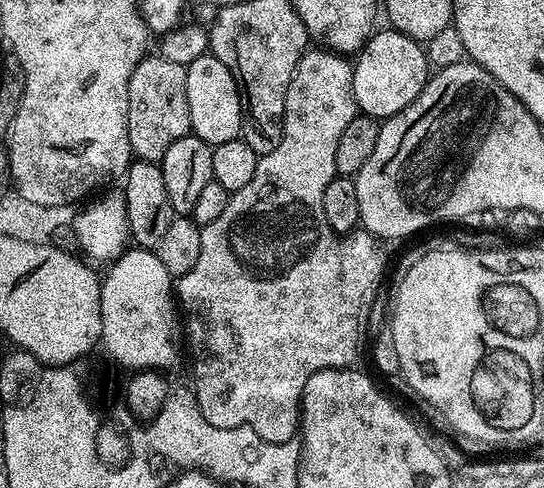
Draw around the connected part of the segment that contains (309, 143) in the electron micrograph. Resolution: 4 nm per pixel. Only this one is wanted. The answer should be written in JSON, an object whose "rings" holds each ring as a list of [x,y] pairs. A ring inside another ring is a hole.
{"rings":[[[324,48],[306,49],[304,56],[295,64],[295,72],[291,72],[291,84],[287,84],[287,100],[285,101],[285,115],[283,116],[283,140],[279,140],[279,144],[275,148],[275,152],[267,152],[260,155],[255,168],[255,176],[251,176],[251,181],[245,187],[232,191],[229,196],[227,208],[223,208],[223,212],[216,220],[211,220],[211,224],[201,227],[201,239],[199,240],[199,260],[195,260],[195,268],[191,268],[191,272],[180,275],[175,282],[175,298],[179,303],[180,309],[183,311],[184,321],[187,324],[187,342],[193,345],[193,350],[197,355],[193,358],[193,383],[191,389],[197,395],[197,406],[203,412],[203,416],[207,420],[207,424],[215,424],[215,428],[235,428],[236,426],[250,426],[264,442],[274,442],[275,444],[283,444],[284,442],[294,441],[299,434],[299,419],[301,416],[301,397],[303,396],[303,388],[307,384],[307,380],[311,380],[311,376],[320,370],[339,370],[349,368],[354,365],[353,362],[361,354],[361,349],[366,349],[367,338],[365,342],[365,333],[369,330],[369,313],[373,310],[373,301],[377,298],[377,293],[381,290],[381,281],[385,278],[385,250],[382,239],[376,234],[370,234],[364,228],[354,228],[349,233],[337,233],[328,223],[327,216],[323,210],[323,192],[327,184],[337,177],[338,172],[335,168],[335,148],[339,145],[339,136],[343,136],[343,128],[347,128],[347,124],[351,124],[351,120],[358,117],[359,111],[357,101],[355,100],[355,92],[353,91],[353,62],[348,57],[340,54],[334,54]]]}

